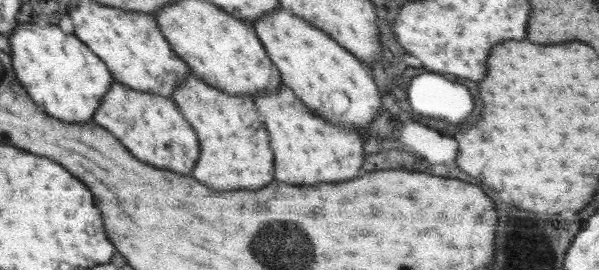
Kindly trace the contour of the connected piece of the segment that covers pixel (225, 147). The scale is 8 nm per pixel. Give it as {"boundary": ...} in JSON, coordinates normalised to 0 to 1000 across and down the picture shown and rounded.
{"boundary":[[[319,267],[292,326],[287,370],[322,467],[332,522],[332,585],[319,652],[352,700],[436,700],[457,670],[457,574],[436,426],[416,352],[382,352]]]}

